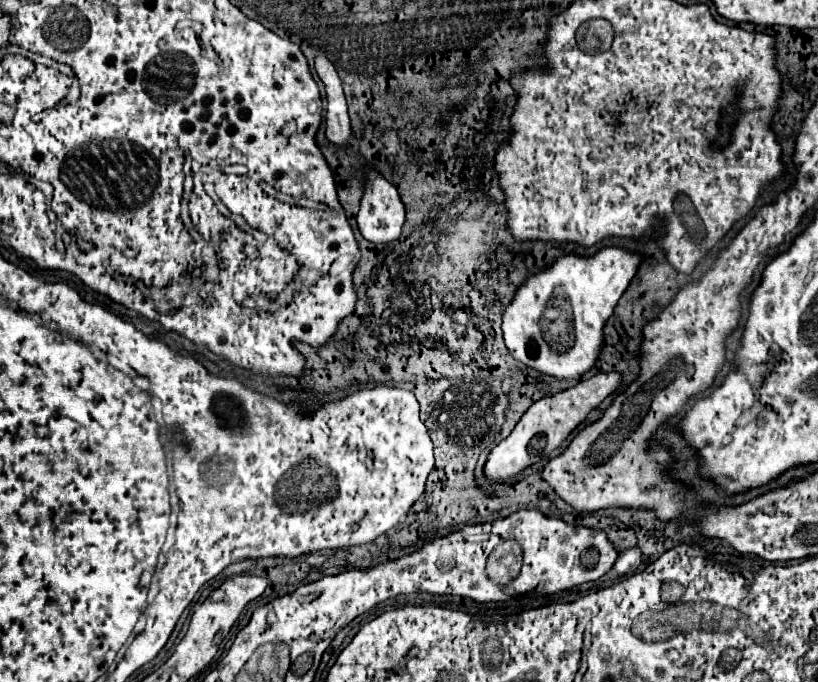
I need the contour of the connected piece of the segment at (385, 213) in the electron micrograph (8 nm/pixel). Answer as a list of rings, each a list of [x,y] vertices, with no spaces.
[[[375,170],[367,176],[365,196],[357,214],[357,226],[365,240],[373,244],[385,244],[397,240],[405,222],[405,208],[397,194],[397,188],[389,184]]]

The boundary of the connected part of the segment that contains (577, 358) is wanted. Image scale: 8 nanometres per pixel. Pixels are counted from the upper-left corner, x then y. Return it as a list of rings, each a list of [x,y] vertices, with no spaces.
[[[607,246],[591,256],[565,254],[529,276],[503,312],[503,334],[509,352],[529,368],[559,380],[579,378],[599,358],[603,326],[633,280],[643,256]]]

